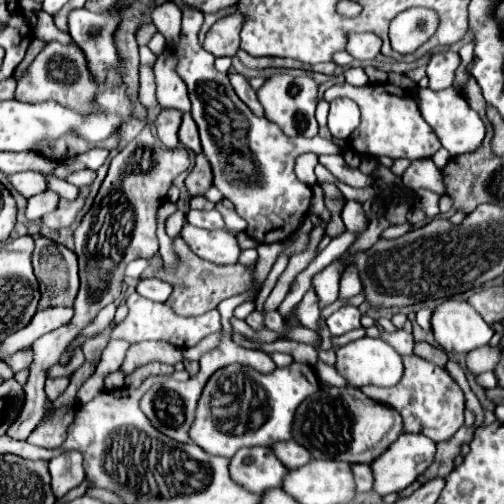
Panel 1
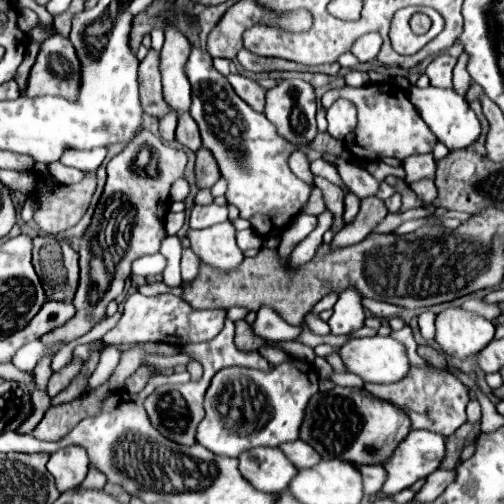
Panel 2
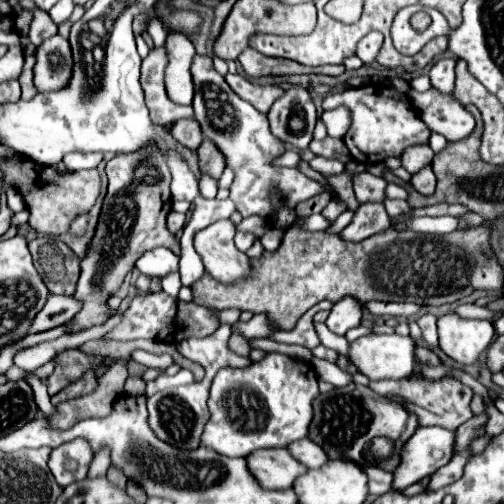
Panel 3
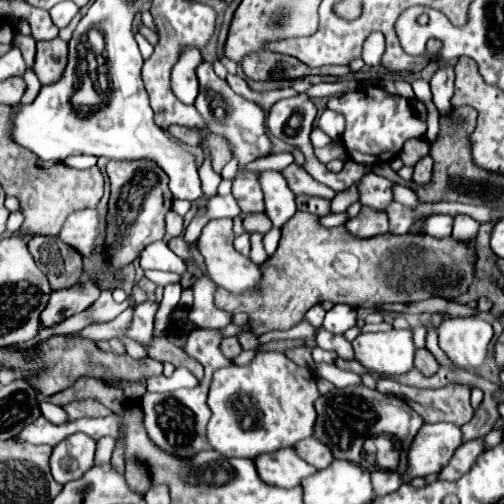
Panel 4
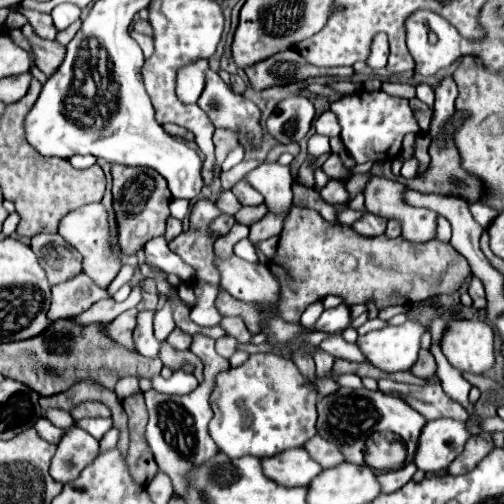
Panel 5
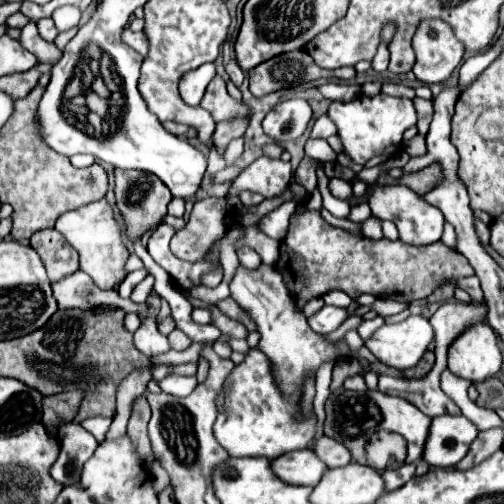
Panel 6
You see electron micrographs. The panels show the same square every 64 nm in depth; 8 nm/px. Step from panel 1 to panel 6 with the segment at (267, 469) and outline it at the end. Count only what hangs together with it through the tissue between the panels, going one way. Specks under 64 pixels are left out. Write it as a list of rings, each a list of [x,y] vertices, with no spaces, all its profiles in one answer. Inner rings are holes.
[[[296,450],[280,456],[280,460],[272,460],[272,468],[276,468],[276,474],[282,480],[288,480],[288,484],[304,484],[304,486],[316,486],[328,466],[310,450]]]

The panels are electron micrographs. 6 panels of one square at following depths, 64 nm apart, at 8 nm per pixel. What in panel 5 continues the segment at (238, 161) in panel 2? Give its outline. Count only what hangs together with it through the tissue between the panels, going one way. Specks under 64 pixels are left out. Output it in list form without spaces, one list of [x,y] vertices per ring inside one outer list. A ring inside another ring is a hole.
[[[208,70],[206,88],[198,100],[198,106],[210,116],[216,128],[230,128],[240,132],[240,144],[244,148],[260,144],[260,110],[256,104],[240,94],[228,90],[224,80]],[[330,180],[322,188],[322,198],[326,202],[348,202],[350,200],[350,194],[348,194],[346,184],[342,180]],[[238,182],[238,184],[234,184],[232,192],[236,194],[236,198],[238,198],[244,206],[258,206],[258,204],[262,204],[262,196],[260,196],[260,192],[256,192],[250,184]]]

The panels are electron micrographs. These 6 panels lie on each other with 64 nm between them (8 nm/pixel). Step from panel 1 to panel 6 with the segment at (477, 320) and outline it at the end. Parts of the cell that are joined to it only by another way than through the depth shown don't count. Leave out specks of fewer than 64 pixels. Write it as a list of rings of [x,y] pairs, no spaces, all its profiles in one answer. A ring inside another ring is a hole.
[[[478,324],[478,328],[468,328],[456,344],[452,344],[448,352],[448,368],[452,374],[466,378],[470,382],[484,382],[492,376],[496,376],[502,368],[502,352],[498,348],[498,336],[488,324]]]

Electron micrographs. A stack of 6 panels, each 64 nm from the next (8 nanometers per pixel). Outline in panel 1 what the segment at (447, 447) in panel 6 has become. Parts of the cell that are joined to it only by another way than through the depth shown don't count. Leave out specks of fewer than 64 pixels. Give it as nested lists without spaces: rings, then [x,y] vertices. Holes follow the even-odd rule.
[[[402,434],[380,458],[372,462],[376,472],[376,488],[380,496],[408,488],[420,474],[424,474],[436,456],[436,442],[418,434]]]

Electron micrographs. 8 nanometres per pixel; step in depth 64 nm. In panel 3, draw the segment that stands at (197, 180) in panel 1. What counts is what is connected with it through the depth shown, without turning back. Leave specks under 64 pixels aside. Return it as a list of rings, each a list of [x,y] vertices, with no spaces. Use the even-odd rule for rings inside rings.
[[[204,140],[198,148],[198,154],[200,154],[200,170],[208,172],[214,178],[220,178],[222,170],[226,168],[226,158],[216,148],[216,144],[212,140]]]

